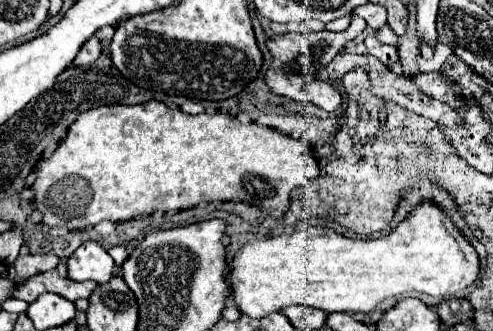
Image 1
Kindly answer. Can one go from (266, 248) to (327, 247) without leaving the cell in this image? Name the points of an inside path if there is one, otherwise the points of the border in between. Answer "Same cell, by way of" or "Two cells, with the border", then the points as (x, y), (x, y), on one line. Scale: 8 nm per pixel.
Same cell, by way of (298, 250)

